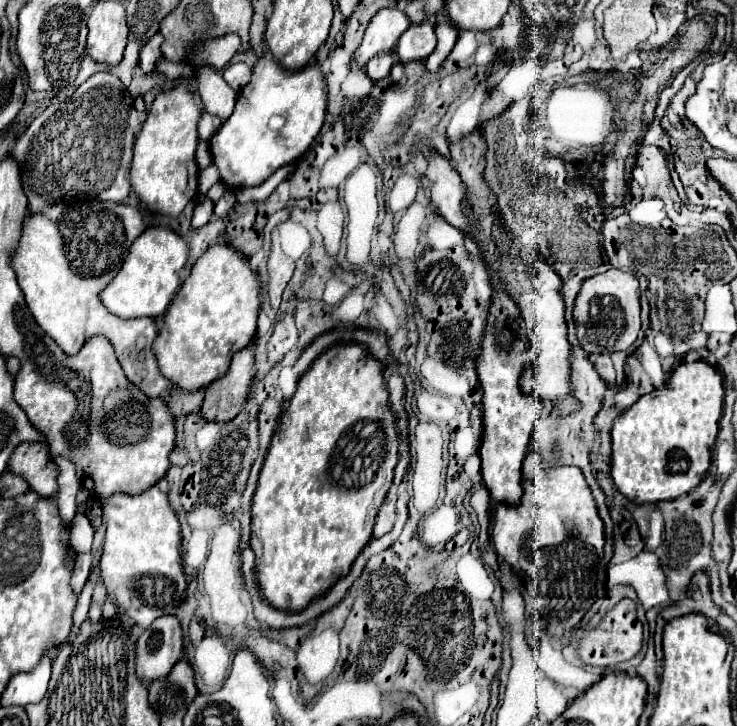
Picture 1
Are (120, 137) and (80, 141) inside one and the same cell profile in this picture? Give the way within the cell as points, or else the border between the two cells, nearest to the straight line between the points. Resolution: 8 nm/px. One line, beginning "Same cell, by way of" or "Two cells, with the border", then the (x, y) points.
Same cell, by way of (98, 132)

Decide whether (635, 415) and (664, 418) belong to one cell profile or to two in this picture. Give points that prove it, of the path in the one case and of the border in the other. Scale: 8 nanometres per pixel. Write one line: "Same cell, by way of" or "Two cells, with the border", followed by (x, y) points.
Same cell, by way of (652, 415)

